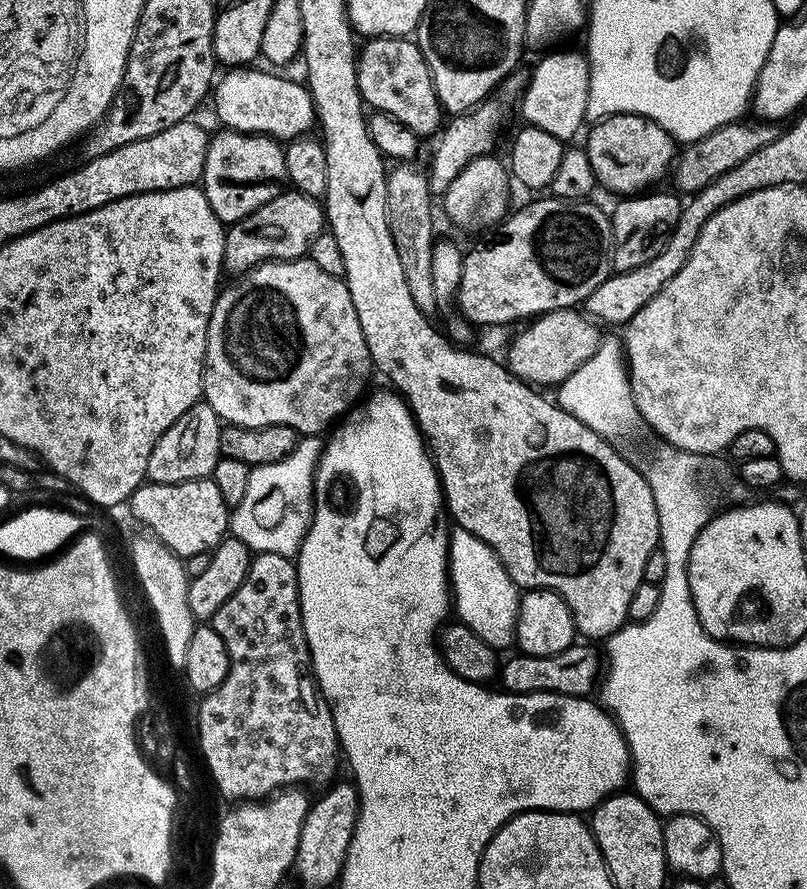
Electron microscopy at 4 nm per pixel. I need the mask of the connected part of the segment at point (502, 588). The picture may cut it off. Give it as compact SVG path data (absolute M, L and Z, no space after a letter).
M453 527L448 541L448 578L450 581L450 596L454 601L454 612L458 615L459 623L465 624L482 642L490 647L503 650L507 644L511 645L516 631L516 619L520 609L521 589L510 578L508 571L502 566L502 562L494 554L494 550L485 540L478 539L464 528Z

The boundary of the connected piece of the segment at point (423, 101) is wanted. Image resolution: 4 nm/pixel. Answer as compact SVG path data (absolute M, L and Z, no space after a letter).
M378 36L359 49L356 77L360 99L369 109L390 114L421 138L435 137L441 131L446 113L434 90L430 66L415 39L403 36Z

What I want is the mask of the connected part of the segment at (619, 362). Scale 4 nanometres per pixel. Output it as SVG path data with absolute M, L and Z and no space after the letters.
M605 335L600 341L598 350L570 378L563 380L555 389L555 403L559 404L562 410L566 410L574 418L578 418L590 430L598 435L620 446L620 443L635 430L636 424L641 423L640 411L634 402L632 393L632 382L628 378L628 370L625 364L626 349L621 337Z

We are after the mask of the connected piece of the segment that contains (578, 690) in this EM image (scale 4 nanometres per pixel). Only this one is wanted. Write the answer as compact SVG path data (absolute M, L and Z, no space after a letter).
M574 642L566 650L562 650L558 654L550 654L549 656L515 654L516 656L510 657L505 664L503 661L499 665L499 683L504 683L501 684L503 691L512 692L515 696L525 696L526 694L534 694L535 692L553 692L554 694L562 694L563 696L591 697L597 691L598 685L602 680L602 656L601 653L599 656L591 647L595 648L588 642Z

